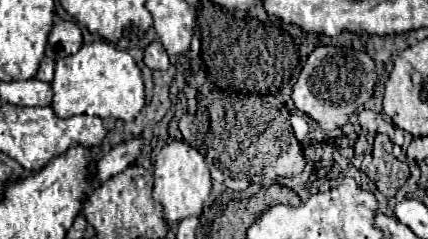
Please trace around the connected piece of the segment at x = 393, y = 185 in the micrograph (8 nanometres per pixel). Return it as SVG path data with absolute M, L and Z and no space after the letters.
M377 134L371 150L371 164L367 166L367 176L375 182L377 190L387 198L395 196L397 190L405 186L409 178L409 166L397 160L391 154L391 148L391 140L383 134Z

